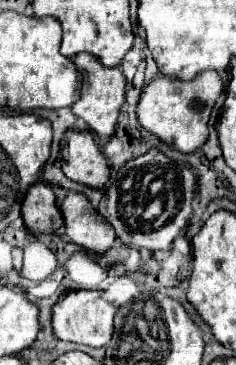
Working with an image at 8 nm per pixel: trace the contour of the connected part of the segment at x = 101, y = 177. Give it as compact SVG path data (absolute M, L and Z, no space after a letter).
M72 129L66 135L64 149L66 153L62 157L62 171L66 177L98 189L106 185L110 167L96 139L88 131Z

